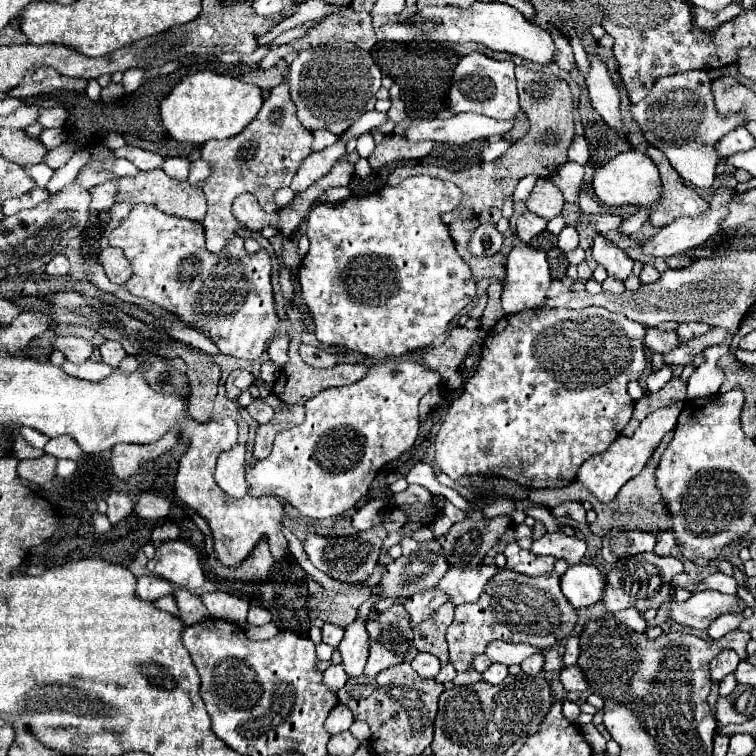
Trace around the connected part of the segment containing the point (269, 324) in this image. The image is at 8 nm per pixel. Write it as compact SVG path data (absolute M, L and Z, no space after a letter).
M137 204L129 216L109 234L109 246L123 250L135 274L125 288L157 302L177 314L181 322L203 332L215 342L221 354L257 360L279 326L273 310L271 258L265 250L247 254L243 238L235 236L217 256L207 252L205 234L199 222L187 222L159 212L153 206Z

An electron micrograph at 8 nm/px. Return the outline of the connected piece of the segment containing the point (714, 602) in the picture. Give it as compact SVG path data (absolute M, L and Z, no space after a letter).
M703 590L697 594L691 594L687 602L669 602L669 612L667 618L681 624L689 626L695 630L707 630L707 626L721 614L727 614L733 604L743 604L739 598L721 594L717 590Z

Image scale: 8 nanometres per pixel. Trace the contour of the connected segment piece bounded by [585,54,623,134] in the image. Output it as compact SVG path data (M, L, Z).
M589 54L591 70L587 74L587 90L589 90L589 100L591 106L603 116L603 120L615 128L619 134L621 132L621 118L619 118L619 90L615 82L609 76L609 70L599 56Z

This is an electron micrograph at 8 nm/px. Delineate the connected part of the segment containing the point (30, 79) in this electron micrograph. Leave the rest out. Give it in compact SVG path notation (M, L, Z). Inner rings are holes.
M41 68L37 72L27 72L27 76L23 76L21 84L15 86L13 90L9 90L7 96L31 98L31 96L39 96L39 94L51 94L55 90L81 92L85 88L87 88L87 80L83 80L83 78L67 78L67 76L57 74L53 68Z

